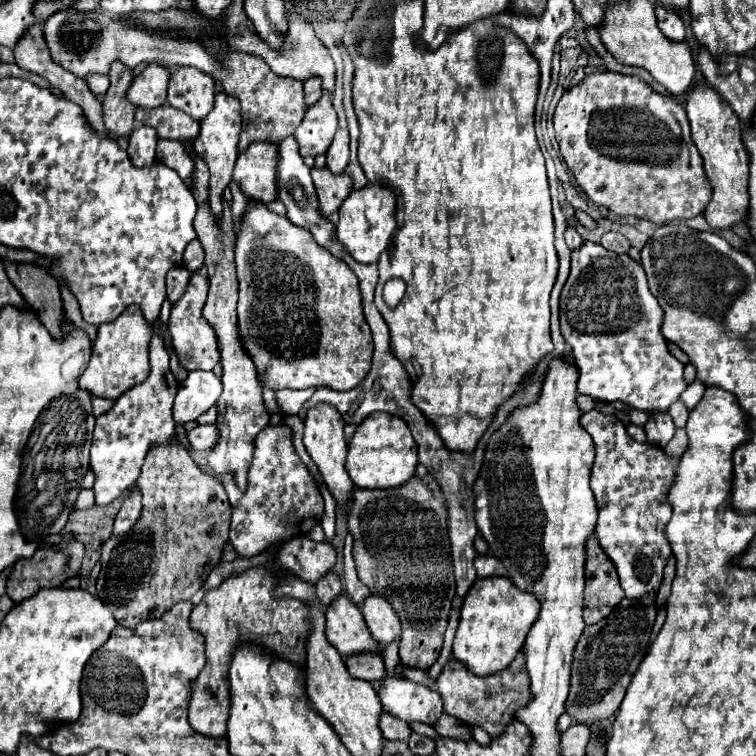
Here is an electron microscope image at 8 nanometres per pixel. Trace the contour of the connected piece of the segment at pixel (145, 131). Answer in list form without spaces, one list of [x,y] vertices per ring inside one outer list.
[[[136,127],[128,139],[128,155],[136,167],[146,167],[156,161],[156,131],[152,127]]]

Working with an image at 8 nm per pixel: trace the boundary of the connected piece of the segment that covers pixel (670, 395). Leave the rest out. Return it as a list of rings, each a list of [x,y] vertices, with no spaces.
[[[584,241],[572,251],[572,267],[568,281],[560,293],[560,331],[572,347],[574,365],[580,373],[578,393],[590,395],[596,401],[622,401],[646,413],[668,411],[668,407],[688,387],[684,381],[684,365],[666,349],[666,339],[660,333],[662,309],[646,285],[646,273],[628,255],[618,255],[604,249],[600,243]]]

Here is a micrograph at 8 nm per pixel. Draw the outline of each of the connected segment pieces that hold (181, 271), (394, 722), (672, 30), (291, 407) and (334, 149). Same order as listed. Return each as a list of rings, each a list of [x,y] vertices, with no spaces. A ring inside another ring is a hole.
[[[176,267],[176,269],[170,269],[168,271],[168,277],[166,277],[166,285],[168,285],[168,299],[170,303],[176,303],[186,287],[188,287],[188,281],[190,281],[190,271],[186,267]]]
[[[388,711],[380,713],[380,731],[384,733],[386,739],[394,739],[394,741],[408,741],[408,737],[412,733],[408,723],[390,715]]]
[[[656,5],[656,17],[658,17],[660,31],[668,39],[684,41],[684,23],[682,23],[682,19],[672,9],[666,9],[664,5]]]
[[[302,389],[302,391],[276,391],[276,405],[280,415],[298,415],[304,407],[304,403],[312,397],[314,389]]]
[[[338,129],[336,137],[330,145],[330,149],[326,151],[326,167],[334,173],[340,175],[344,173],[344,169],[348,167],[348,159],[350,159],[350,151],[348,151],[348,131],[346,129]]]

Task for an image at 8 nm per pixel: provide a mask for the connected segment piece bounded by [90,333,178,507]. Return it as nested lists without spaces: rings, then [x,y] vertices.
[[[152,333],[150,339],[150,375],[144,383],[134,385],[128,393],[122,393],[114,407],[96,419],[92,449],[90,449],[90,465],[96,473],[94,493],[96,505],[106,507],[114,499],[118,499],[132,483],[136,483],[144,457],[152,445],[158,441],[170,441],[176,429],[172,419],[172,401],[176,397],[178,381],[168,365],[170,357],[164,347],[164,341],[158,333]]]

